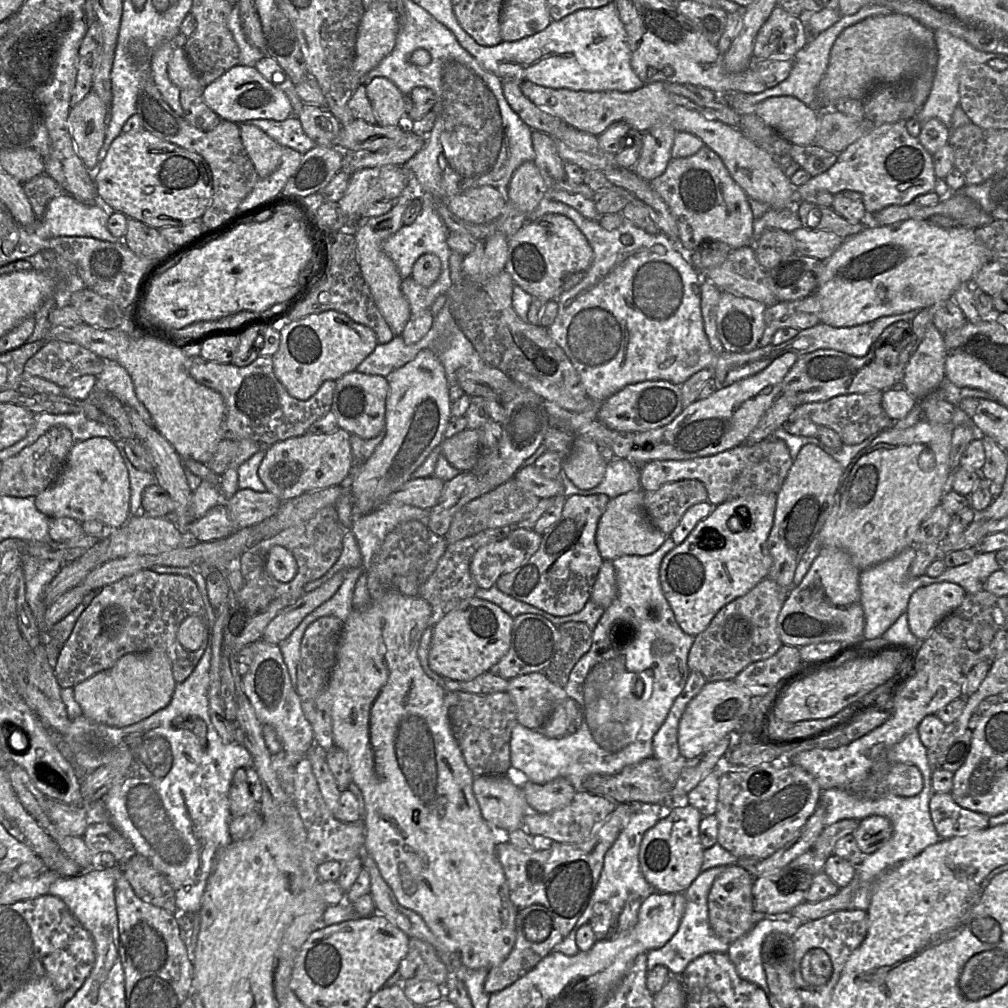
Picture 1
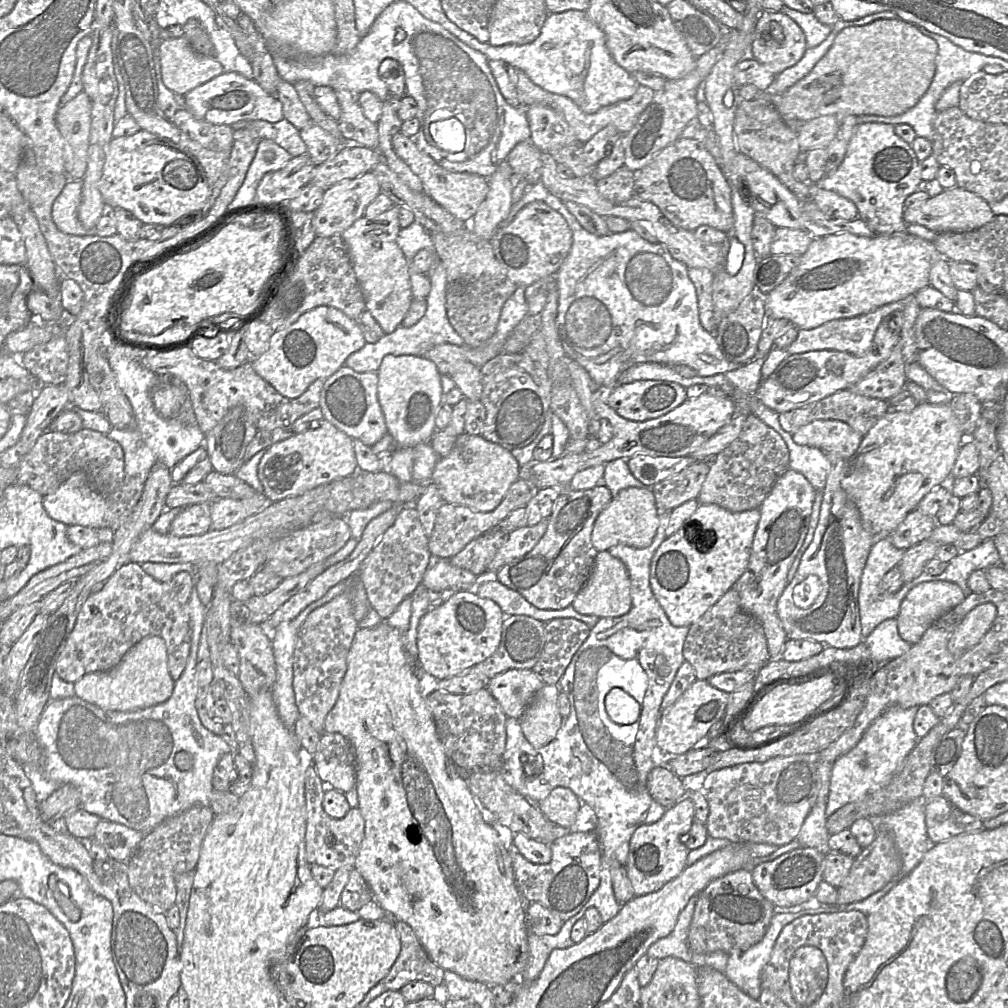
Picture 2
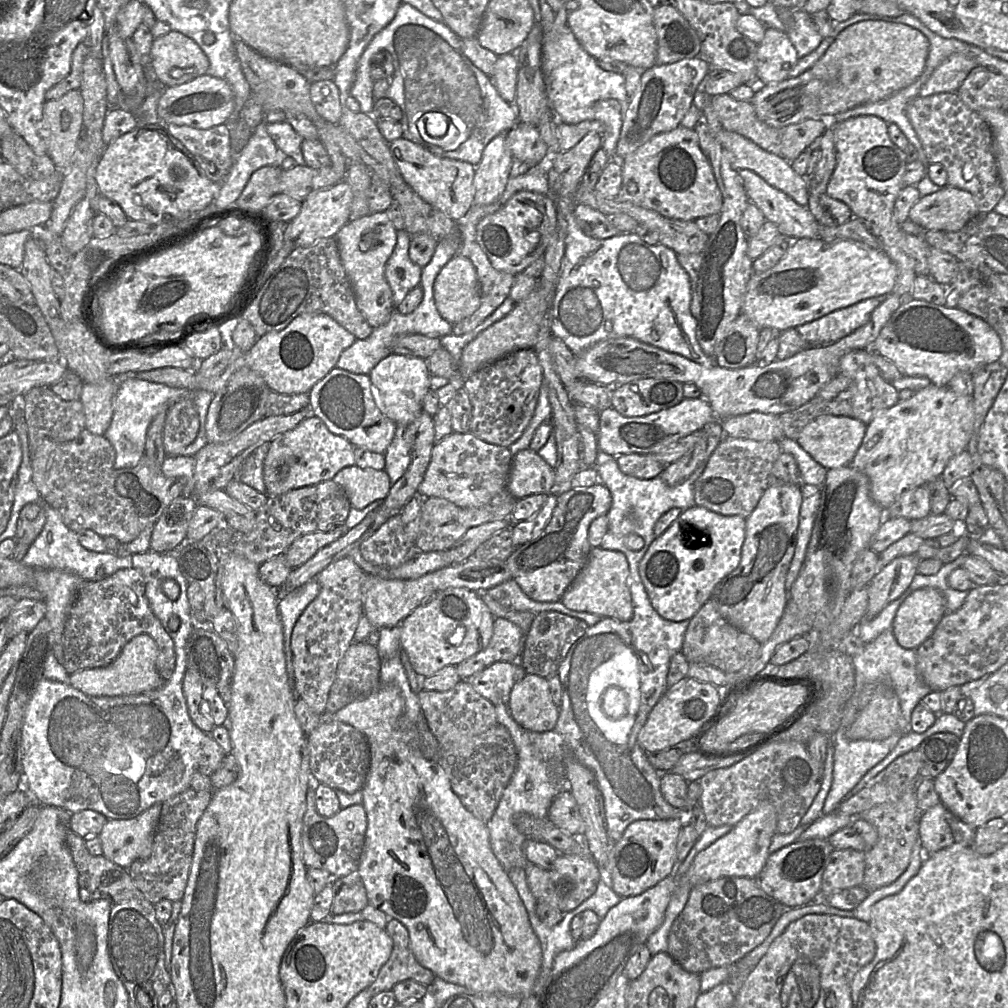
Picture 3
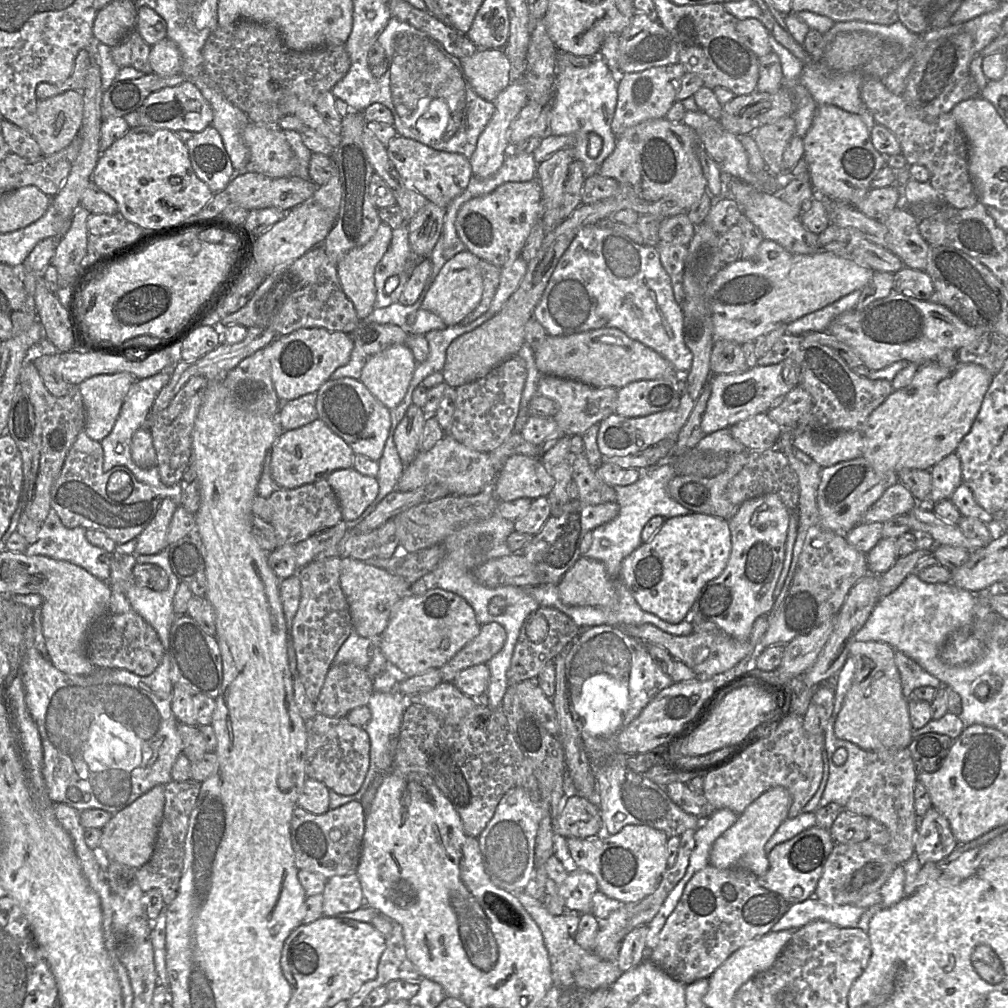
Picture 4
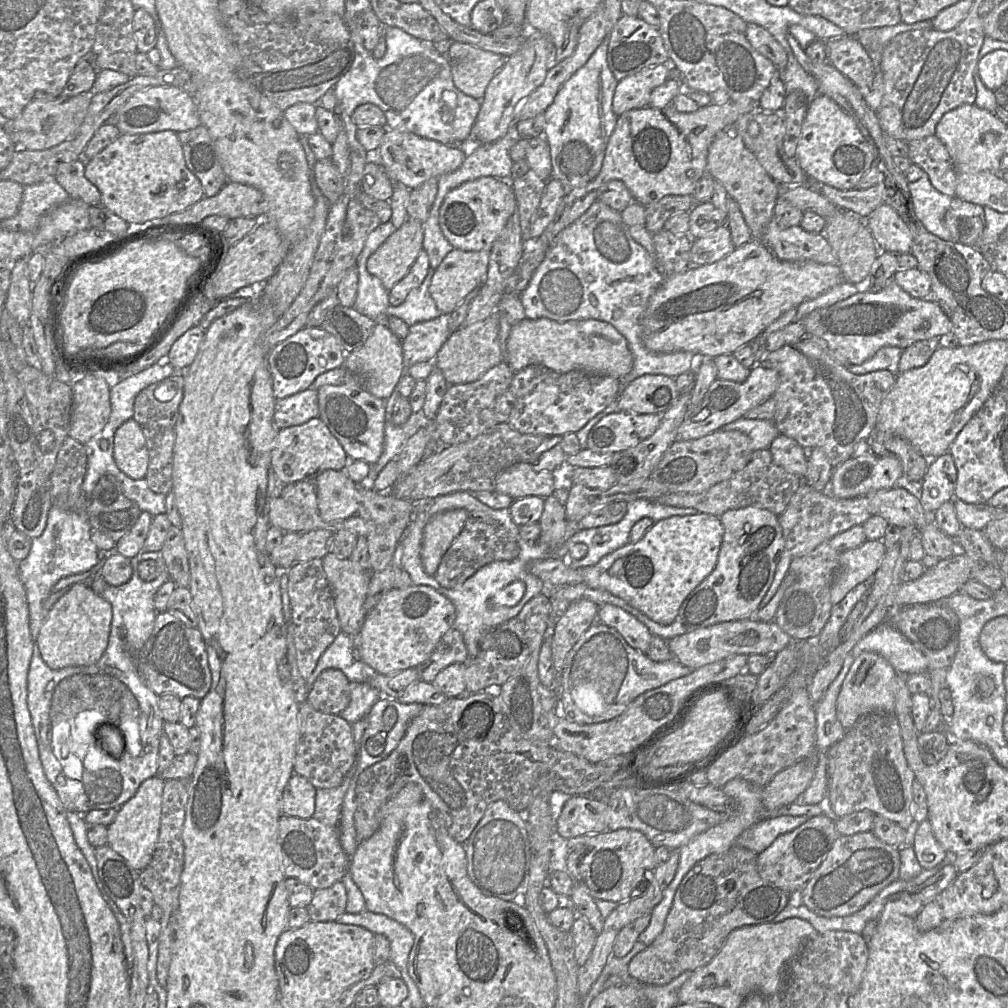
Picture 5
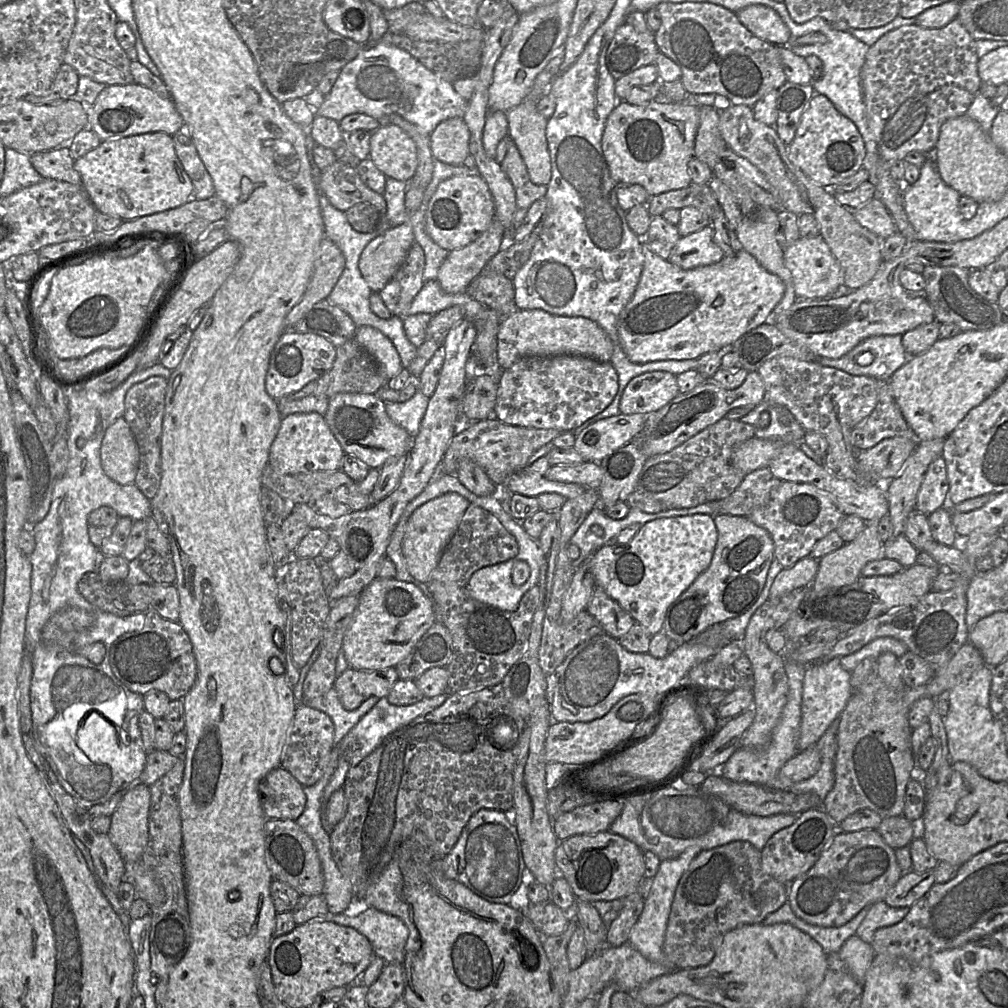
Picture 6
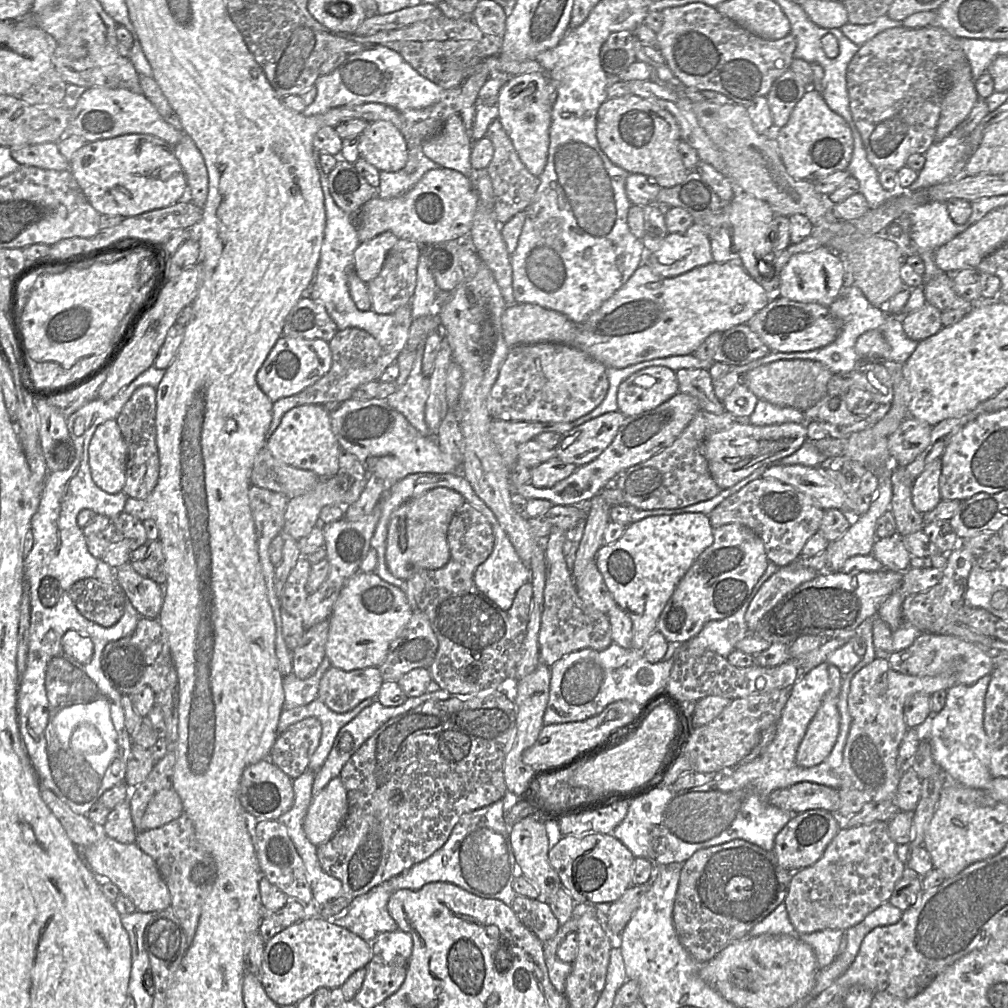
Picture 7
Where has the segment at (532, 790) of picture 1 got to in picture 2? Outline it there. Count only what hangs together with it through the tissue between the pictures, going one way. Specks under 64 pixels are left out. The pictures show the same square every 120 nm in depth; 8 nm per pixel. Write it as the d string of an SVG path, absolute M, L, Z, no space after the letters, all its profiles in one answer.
M557 787L537 807L552 823L571 831L576 826L582 803L571 789Z

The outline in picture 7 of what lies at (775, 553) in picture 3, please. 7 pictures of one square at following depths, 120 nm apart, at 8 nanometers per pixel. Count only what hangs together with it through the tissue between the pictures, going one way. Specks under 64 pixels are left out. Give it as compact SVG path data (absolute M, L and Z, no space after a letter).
M727 524L714 528L713 537L712 545L700 554L681 578L658 618L657 631L664 636L668 643L687 643L702 630L706 623L722 620L735 614L767 568L769 561L764 544L751 529L740 524Z

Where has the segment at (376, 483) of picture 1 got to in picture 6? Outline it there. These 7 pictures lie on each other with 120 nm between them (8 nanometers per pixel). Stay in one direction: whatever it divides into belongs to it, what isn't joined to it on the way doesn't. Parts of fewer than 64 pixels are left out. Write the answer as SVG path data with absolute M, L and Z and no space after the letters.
M361 326L355 334L357 343L375 360L386 382L402 370L401 359L388 337L371 326Z

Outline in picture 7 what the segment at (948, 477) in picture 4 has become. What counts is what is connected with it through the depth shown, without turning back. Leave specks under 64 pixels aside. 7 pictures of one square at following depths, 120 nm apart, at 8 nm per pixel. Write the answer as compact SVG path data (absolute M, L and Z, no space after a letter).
M941 459L932 461L913 481L911 498L915 509L924 514L933 510L942 500L939 490Z

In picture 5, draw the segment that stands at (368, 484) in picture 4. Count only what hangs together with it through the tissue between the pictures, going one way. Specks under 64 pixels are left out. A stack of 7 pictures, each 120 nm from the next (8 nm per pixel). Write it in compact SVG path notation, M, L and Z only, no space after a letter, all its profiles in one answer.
M326 470L315 478L318 512L324 521L358 515L358 484L345 471Z

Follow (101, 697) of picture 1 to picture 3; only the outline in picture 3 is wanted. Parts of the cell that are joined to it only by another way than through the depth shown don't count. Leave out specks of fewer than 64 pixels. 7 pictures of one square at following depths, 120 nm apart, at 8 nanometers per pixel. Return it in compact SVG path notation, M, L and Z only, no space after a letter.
M140 634L132 638L109 665L70 674L70 684L89 696L122 696L154 690L166 681L156 669L157 656L158 647L154 639L148 634Z

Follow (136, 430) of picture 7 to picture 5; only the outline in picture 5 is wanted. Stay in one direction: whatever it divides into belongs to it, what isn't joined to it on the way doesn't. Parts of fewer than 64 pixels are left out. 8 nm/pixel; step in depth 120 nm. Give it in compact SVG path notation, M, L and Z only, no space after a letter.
M169 376L160 381L152 383L142 389L134 401L133 418L140 424L146 438L149 452L149 464L145 479L149 488L155 493L169 494L173 488L173 449L175 443L175 424L178 416L178 409L184 394L184 376Z

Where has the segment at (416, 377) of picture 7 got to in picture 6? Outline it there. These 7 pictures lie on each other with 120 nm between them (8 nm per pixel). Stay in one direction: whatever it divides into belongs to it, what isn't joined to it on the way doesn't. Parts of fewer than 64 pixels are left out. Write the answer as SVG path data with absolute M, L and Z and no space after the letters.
M420 390L405 402L385 402L386 412L391 420L404 428L410 437L414 438L419 434L420 424L425 414L429 397Z

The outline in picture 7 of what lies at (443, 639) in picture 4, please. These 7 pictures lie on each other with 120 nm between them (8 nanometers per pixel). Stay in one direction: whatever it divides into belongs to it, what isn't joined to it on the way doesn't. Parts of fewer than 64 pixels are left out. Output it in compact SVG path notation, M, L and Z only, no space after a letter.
M359 571L342 588L331 615L325 656L332 667L344 671L379 667L393 640L408 623L411 606L406 595L375 573Z

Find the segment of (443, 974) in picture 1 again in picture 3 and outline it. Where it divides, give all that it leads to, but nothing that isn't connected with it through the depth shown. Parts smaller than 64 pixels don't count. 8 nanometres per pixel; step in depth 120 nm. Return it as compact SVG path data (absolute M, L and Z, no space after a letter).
M389 918L385 929L393 940L393 949L376 980L367 990L375 996L380 992L392 990L397 983L405 980L414 980L430 986L436 976L416 960L411 950L407 928L400 921Z

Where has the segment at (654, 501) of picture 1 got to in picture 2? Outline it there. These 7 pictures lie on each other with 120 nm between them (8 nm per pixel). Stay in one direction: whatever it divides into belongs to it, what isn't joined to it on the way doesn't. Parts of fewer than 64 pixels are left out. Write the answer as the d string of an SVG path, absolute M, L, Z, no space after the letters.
M698 460L654 485L651 489L658 511L671 512L685 502L697 499L709 468L710 461Z

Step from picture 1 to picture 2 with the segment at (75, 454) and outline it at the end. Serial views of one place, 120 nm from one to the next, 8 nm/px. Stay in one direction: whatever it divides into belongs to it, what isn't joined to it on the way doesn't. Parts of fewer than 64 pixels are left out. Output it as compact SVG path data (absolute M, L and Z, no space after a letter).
M82 473L73 474L53 493L44 496L42 504L52 519L67 526L107 527L106 500L90 487Z

